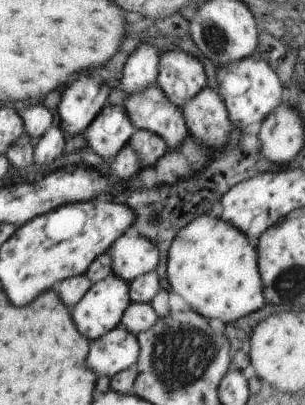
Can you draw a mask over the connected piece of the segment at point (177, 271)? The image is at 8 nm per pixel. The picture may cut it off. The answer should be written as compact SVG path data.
M209 213L183 226L170 245L166 274L173 291L205 319L220 319L226 325L265 305L256 246L233 224Z

